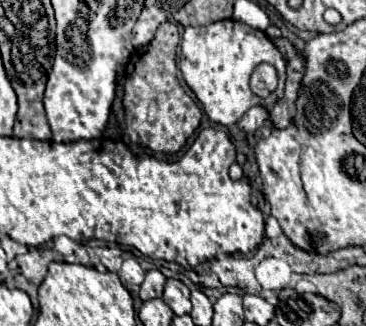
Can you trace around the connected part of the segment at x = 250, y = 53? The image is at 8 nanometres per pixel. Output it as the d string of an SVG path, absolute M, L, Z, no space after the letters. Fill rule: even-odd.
M233 19L215 21L211 25L201 25L201 27L187 27L181 37L179 69L183 73L185 83L201 101L207 117L225 127L237 123L247 109L255 105L269 107L283 95L285 59L263 31L257 31ZM259 63L271 63L277 69L279 87L269 99L261 99L253 95L253 91L249 89L249 77Z

